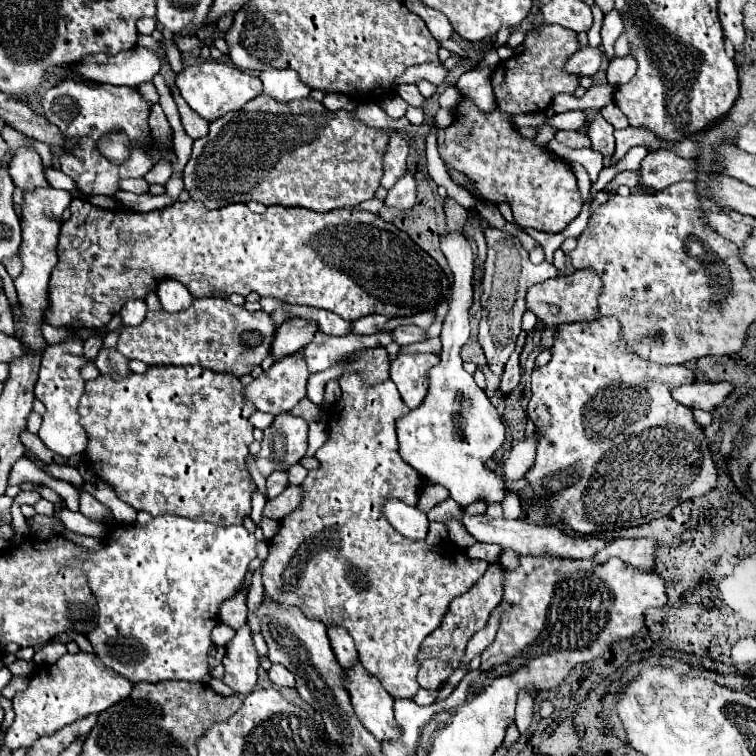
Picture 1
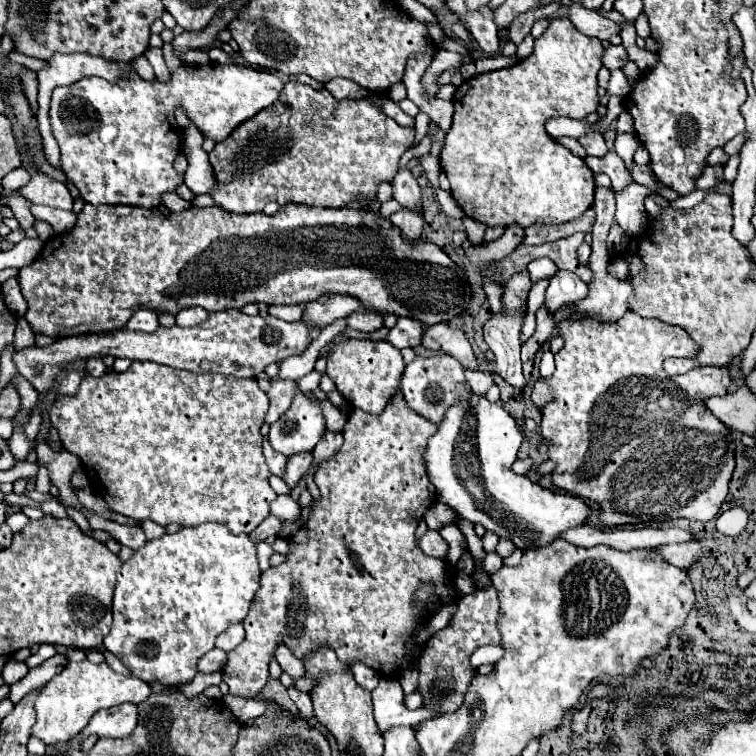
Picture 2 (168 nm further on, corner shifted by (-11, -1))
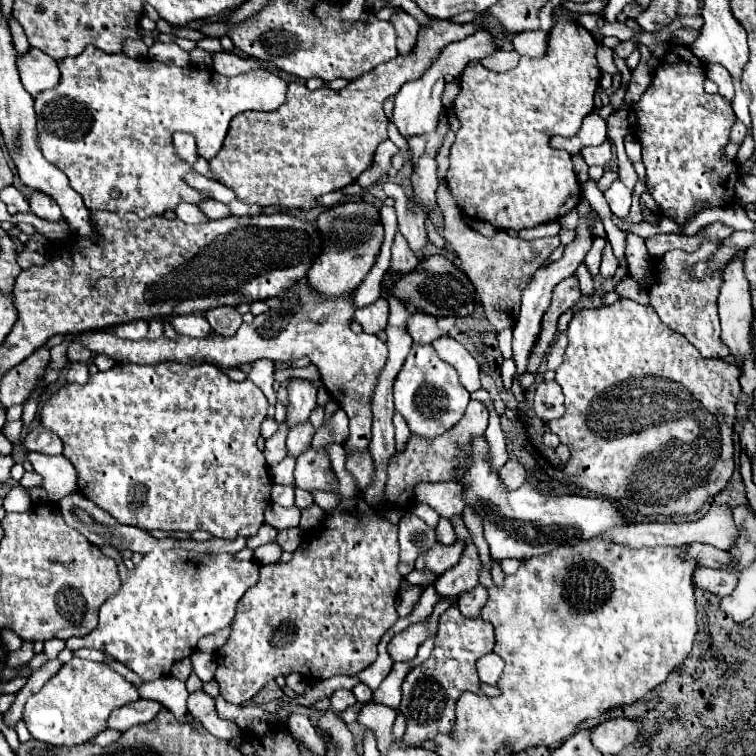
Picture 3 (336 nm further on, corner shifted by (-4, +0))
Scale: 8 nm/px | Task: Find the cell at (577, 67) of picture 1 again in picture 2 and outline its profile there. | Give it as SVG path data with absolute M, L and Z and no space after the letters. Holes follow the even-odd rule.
M607 46L603 52L603 66L609 70L623 68L627 64L627 52L623 46Z

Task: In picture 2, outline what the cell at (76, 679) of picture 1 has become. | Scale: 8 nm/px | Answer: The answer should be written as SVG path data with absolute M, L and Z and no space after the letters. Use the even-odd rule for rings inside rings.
M89 660L83 662L69 662L63 672L59 672L53 680L49 680L37 702L37 724L33 726L33 736L43 740L47 746L69 742L77 734L83 732L83 728L89 724L91 716L101 708L113 708L125 702L139 704L147 700L151 694L151 688L147 682L135 678L135 676L123 676L109 668L109 664L93 664Z

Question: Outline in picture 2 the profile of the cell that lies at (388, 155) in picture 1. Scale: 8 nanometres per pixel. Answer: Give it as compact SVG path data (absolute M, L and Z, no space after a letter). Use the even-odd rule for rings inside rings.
M401 168L397 176L393 178L393 198L407 210L417 210L423 214L423 204L421 204L421 188L413 174L407 168Z

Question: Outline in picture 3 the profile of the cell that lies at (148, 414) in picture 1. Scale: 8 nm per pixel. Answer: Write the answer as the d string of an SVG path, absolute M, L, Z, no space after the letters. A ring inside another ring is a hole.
M168 361L168 365L114 365L106 373L90 375L86 385L80 383L66 383L62 385L40 409L40 423L56 431L58 437L64 443L64 457L70 459L70 463L78 471L78 491L94 501L100 509L108 511L118 523L134 525L140 529L162 529L162 531L186 531L192 533L196 529L208 531L214 537L222 539L236 539L238 535L252 537L258 533L260 525L264 523L264 509L270 503L270 485L272 479L268 475L268 465L262 455L262 451L256 447L256 439L260 435L260 421L266 417L268 399L264 393L250 381L232 381L226 373L222 373L216 365L196 365L188 369L186 365L174 365L174 361Z

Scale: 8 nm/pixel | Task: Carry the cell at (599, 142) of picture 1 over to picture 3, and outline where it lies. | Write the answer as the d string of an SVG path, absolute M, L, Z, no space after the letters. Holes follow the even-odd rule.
M616 179L616 181L612 183L612 187L610 187L610 191L604 193L604 197L606 197L606 201L608 201L608 205L610 205L610 209L612 209L612 213L614 213L616 217L626 217L626 215L628 215L630 195L632 195L632 193L624 187L624 183L622 183L620 179Z

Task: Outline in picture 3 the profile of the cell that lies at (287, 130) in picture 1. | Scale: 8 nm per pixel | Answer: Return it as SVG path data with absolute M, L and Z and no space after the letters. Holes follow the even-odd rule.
M482 13L480 19L464 25L434 19L432 27L420 31L420 45L416 45L416 49L410 55L398 55L392 61L378 65L370 73L362 75L360 79L350 81L340 91L332 91L328 87L310 91L304 83L298 83L298 81L290 83L286 101L280 105L280 109L270 113L248 111L232 119L232 125L228 129L222 149L210 161L212 173L222 185L230 187L236 193L238 201L246 205L284 207L284 209L300 209L300 211L310 211L312 207L318 207L318 199L322 195L352 185L358 179L358 175L372 165L376 147L388 139L388 117L384 115L384 109L382 109L382 103L386 101L386 97L396 95L406 81L412 81L416 79L416 75L424 73L424 67L428 67L432 57L438 57L438 53L448 43L462 41L468 35L472 35L478 29L478 23L486 15L488 13Z

